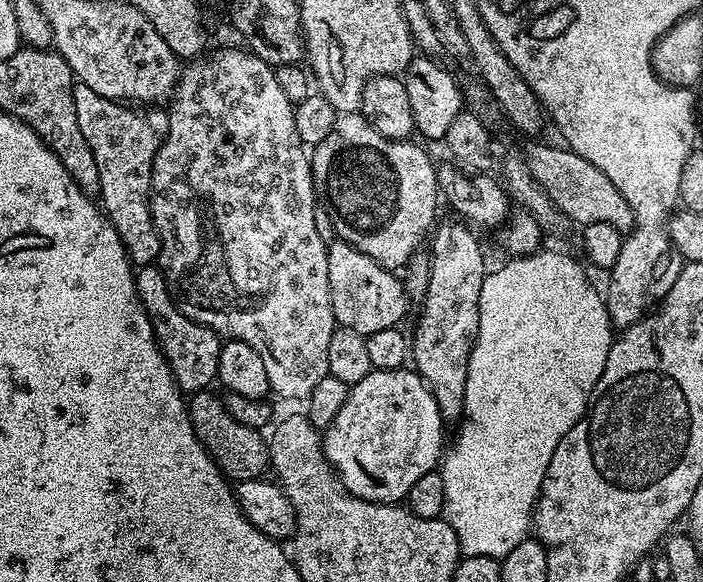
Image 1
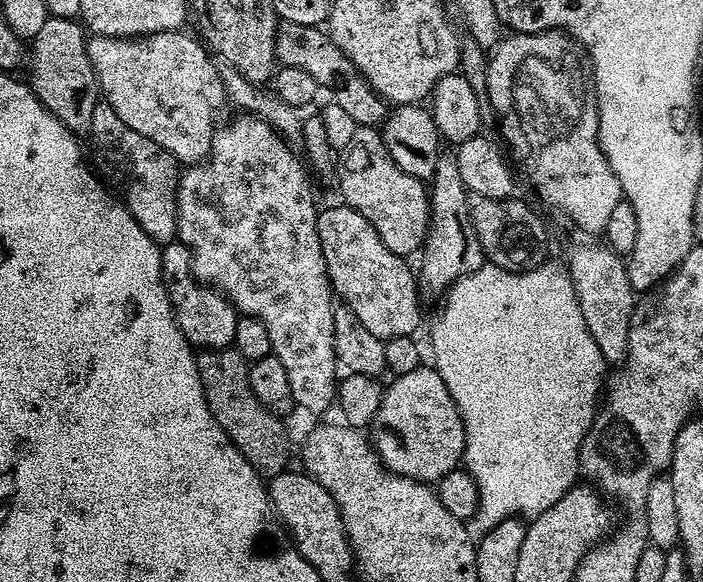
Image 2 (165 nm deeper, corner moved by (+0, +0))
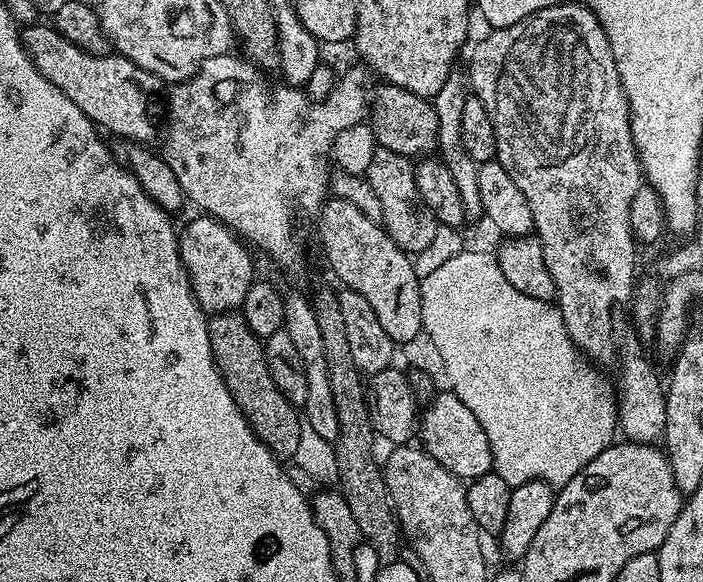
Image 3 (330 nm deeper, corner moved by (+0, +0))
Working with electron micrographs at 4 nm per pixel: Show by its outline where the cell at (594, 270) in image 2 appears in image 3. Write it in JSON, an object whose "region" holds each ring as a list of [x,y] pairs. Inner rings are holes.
{"region":[[[629,334],[621,339],[618,344],[618,364],[620,360],[620,396],[618,392],[618,428],[624,432],[629,441],[634,444],[655,444],[659,445],[664,438],[666,430],[666,388],[660,384],[660,376],[656,373],[654,365],[648,361],[645,345],[641,344],[640,337]]]}

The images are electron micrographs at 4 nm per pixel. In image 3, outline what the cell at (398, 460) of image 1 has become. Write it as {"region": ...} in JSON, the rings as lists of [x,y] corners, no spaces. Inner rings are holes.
{"region":[[[450,390],[442,392],[431,397],[432,405],[425,412],[423,409],[419,417],[418,440],[424,451],[430,453],[442,466],[446,466],[446,470],[450,470],[459,480],[471,482],[493,471],[490,438],[486,438],[486,430],[482,430],[478,418],[470,414],[462,398]]]}

